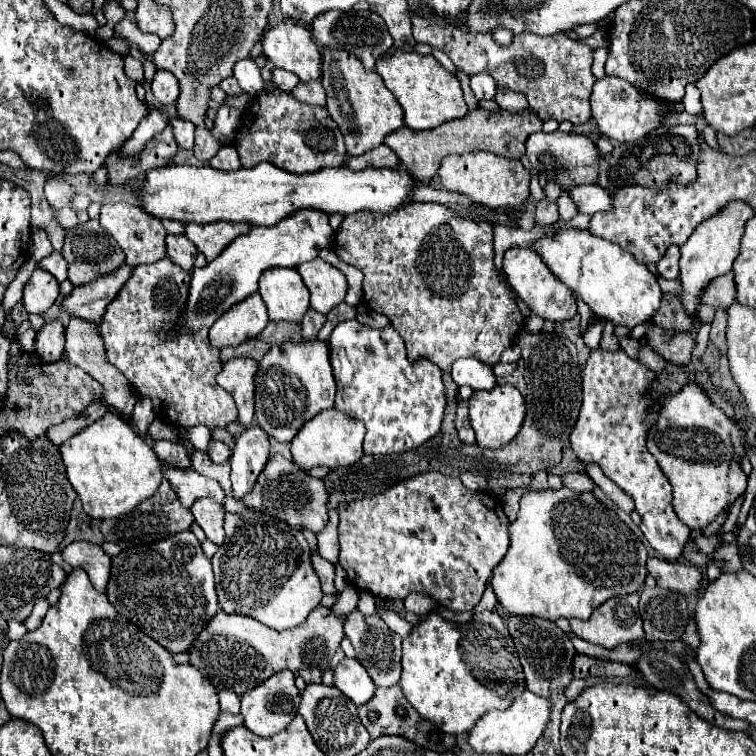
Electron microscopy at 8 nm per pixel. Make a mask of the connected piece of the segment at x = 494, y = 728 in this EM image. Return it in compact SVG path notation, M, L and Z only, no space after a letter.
M525 689L517 697L517 701L513 701L513 705L509 709L485 713L485 717L481 717L481 721L477 721L477 725L469 733L469 745L481 755L493 755L493 753L527 755L535 747L537 739L543 737L545 729L549 727L551 713L553 713L551 697L541 697L541 695L535 695L529 689Z

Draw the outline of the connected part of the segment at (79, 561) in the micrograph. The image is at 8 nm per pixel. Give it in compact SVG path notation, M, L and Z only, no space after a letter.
M75 541L75 543L67 545L61 551L61 555L71 567L85 569L93 587L99 593L105 593L107 583L109 583L109 573L111 573L111 557L103 551L103 547L99 547L95 543Z

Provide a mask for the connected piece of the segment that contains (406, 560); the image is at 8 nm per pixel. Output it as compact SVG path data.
M419 473L415 477L409 477L397 485L393 485L391 489L387 489L381 495L369 497L369 499L361 499L361 501L351 501L347 503L347 507L341 511L341 521L339 521L339 543L341 543L341 551L339 551L339 563L347 573L349 583L357 585L363 591L373 593L379 599L391 601L391 599L405 599L411 593L423 593L431 599L435 599L439 605L447 607L449 611L461 613L461 611L471 611L485 589L485 583L491 579L493 569L501 563L501 559L505 557L507 549L509 549L509 517L503 511L503 505L499 499L495 499L493 495L489 495L487 491L471 491L467 489L459 477L447 477L441 473Z

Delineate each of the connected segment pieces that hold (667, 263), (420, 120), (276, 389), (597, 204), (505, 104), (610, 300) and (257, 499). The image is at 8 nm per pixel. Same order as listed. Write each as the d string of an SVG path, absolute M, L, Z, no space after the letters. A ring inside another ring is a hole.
M671 245L665 253L665 257L657 263L657 271L661 277L665 279L677 279L679 277L679 247L677 245Z
M391 49L377 61L377 73L383 77L385 87L395 95L399 105L405 111L405 125L415 131L433 129L447 121L461 119L467 113L467 103L463 101L463 91L459 79L447 71L433 55L405 53Z
M317 339L317 341L271 345L271 349L263 355L263 359L257 365L259 369L255 375L255 421L263 431L267 431L269 437L275 437L277 441L291 441L305 421L333 407L337 385L331 369L331 353L327 341Z
M579 185L579 189L573 189L569 197L577 205L577 209L587 215L613 211L613 195L599 185Z
M501 85L497 87L495 101L497 101L497 105L499 105L499 107L509 109L509 111L521 111L521 109L529 107L529 105L527 105L527 101L525 101L525 95L515 93L515 91L511 91L511 89L505 89L505 87L501 87Z
M557 229L551 237L537 239L533 249L567 289L579 295L597 317L605 317L613 325L635 327L651 319L659 309L663 293L657 277L645 265L637 263L631 253L615 243L595 237L587 229Z
M273 455L265 469L261 471L255 487L241 499L241 503L253 511L261 511L265 515L277 517L285 521L293 529L307 529L319 535L329 521L329 491L321 479L309 475L309 471L301 469L293 461L287 461L283 455Z

